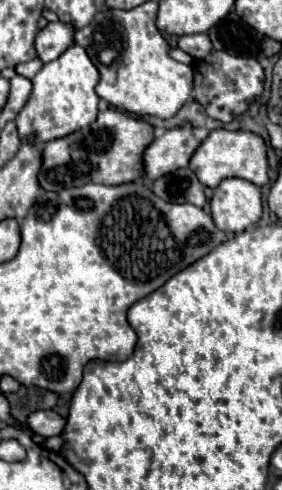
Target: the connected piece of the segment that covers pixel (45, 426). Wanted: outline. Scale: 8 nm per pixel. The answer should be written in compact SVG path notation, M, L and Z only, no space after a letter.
M52 410L32 412L32 414L28 416L28 420L26 420L26 428L30 428L34 434L40 434L40 436L44 436L44 438L62 434L64 424L66 424L66 420L64 420L60 414L52 412Z

